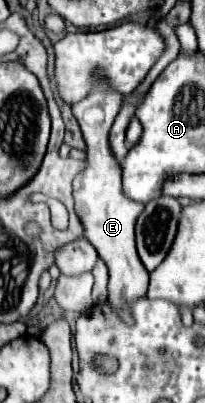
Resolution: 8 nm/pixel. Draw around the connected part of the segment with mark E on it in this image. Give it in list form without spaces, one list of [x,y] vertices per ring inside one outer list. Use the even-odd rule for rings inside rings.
[[[99,85],[87,99],[73,105],[73,115],[77,117],[85,143],[87,143],[87,163],[89,167],[75,177],[73,181],[73,197],[75,197],[75,211],[81,217],[85,227],[87,241],[97,249],[99,257],[105,261],[109,269],[109,303],[117,311],[119,319],[127,325],[133,325],[131,305],[147,295],[149,273],[145,271],[141,259],[135,251],[135,221],[137,215],[145,209],[145,203],[131,201],[123,195],[121,177],[119,177],[119,163],[111,155],[109,149],[109,129],[121,111],[123,95],[109,91],[105,85]]]

